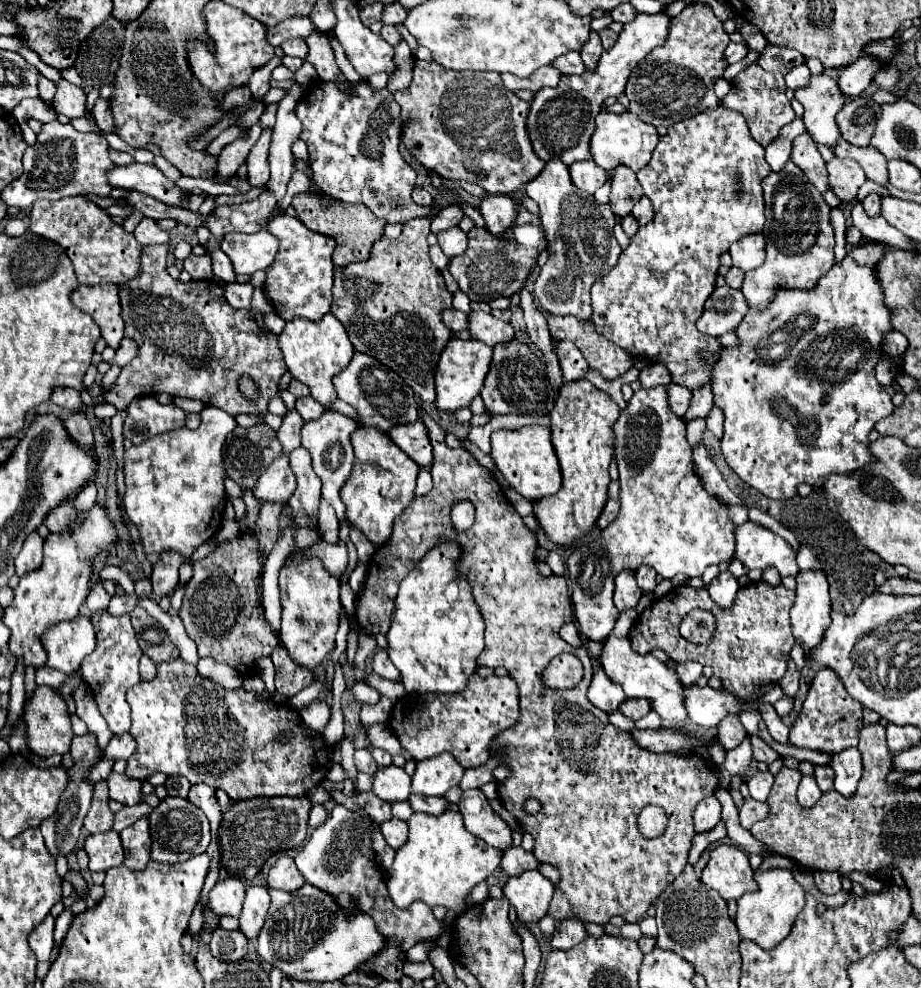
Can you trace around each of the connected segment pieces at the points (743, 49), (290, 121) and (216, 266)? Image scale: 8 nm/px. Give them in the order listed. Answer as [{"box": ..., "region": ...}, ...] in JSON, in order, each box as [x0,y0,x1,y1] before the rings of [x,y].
[{"box":[725,43,749,63],"region":[[[729,43],[725,49],[725,59],[727,59],[727,63],[737,63],[747,55],[747,51],[749,51],[749,47],[745,43]]]},{"box":[267,85,303,203],"region":[[[293,85],[287,97],[279,101],[277,123],[271,135],[271,147],[269,147],[271,179],[267,183],[267,189],[275,195],[277,203],[283,201],[287,193],[287,183],[295,171],[295,155],[291,147],[301,135],[301,121],[295,115],[295,105],[301,99],[301,95],[303,95],[301,85]]]},{"box":[211,249,237,283],"region":[[[221,249],[211,251],[211,261],[213,261],[213,273],[219,279],[223,279],[225,283],[235,283],[237,281],[237,273],[235,273],[229,257]]]}]

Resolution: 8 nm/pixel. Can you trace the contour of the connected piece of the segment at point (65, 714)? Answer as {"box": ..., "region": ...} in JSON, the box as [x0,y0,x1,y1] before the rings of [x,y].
{"box":[23,687,73,757],"region":[[[37,687],[33,697],[27,701],[23,719],[27,725],[27,745],[29,749],[39,755],[39,757],[49,757],[53,753],[69,753],[73,731],[71,731],[71,719],[69,719],[69,709],[65,699],[59,695],[57,689],[53,687]]]}

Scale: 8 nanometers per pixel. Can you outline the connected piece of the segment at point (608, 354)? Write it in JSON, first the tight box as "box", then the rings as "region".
{"box":[547,317,633,379],"region":[[[547,317],[551,337],[557,341],[571,341],[579,347],[579,351],[585,355],[591,369],[595,369],[605,379],[617,379],[625,375],[631,369],[633,357],[621,351],[619,345],[611,345],[611,341],[605,341],[601,333],[593,329],[593,323],[583,323],[577,317]]]}

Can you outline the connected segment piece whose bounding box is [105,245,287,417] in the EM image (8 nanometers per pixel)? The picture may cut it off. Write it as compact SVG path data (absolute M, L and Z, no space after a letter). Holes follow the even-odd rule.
M147 245L141 255L139 277L119 287L125 337L137 341L139 355L121 369L115 385L105 393L105 401L125 409L135 397L167 393L199 399L207 407L215 405L233 417L239 413L265 413L287 369L277 337L271 333L261 337L251 313L233 309L215 281L175 281L167 273L167 251L167 245ZM245 375L257 383L259 393L255 399L237 393L237 383Z

